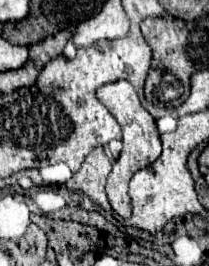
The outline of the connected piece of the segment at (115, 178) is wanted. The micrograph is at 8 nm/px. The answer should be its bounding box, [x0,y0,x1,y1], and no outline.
[96,80,162,218]

